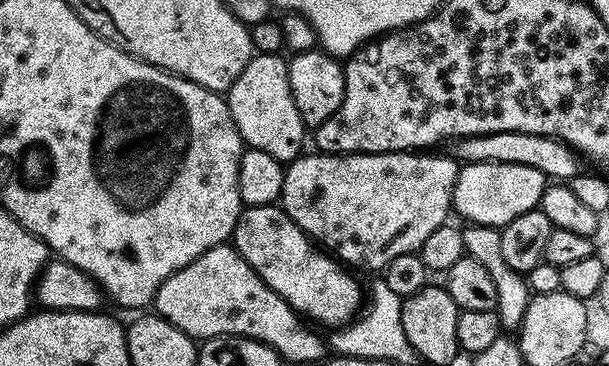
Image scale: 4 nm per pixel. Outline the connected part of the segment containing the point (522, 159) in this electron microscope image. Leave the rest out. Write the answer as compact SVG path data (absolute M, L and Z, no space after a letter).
M490 133L489 135L471 135L465 139L455 140L455 158L461 164L466 163L505 163L506 165L530 165L530 169L538 169L552 181L570 181L581 174L582 159L571 147L567 147L561 139L535 135L534 133Z

